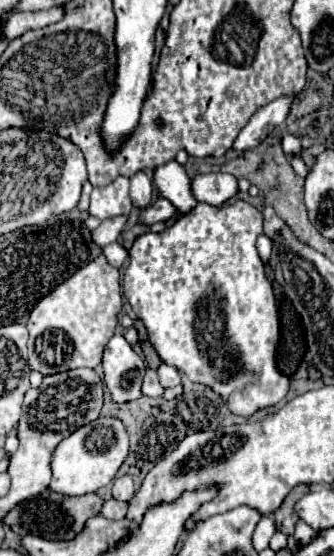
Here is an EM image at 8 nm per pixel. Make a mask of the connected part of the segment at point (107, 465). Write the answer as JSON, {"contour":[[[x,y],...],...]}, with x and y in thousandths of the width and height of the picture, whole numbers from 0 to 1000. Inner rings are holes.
{"contour":[[[293,752],[216,777],[162,806],[150,827],[156,867],[144,878],[192,892],[246,892],[287,885],[341,863],[377,820],[383,820],[383,781],[365,759],[353,759],[347,752]]]}

